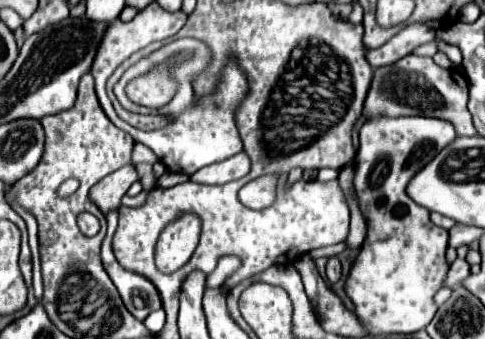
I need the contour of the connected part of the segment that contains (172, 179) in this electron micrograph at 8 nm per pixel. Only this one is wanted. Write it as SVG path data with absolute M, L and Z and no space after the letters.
M163 173L157 181L159 187L173 187L173 185L179 185L179 183L185 183L189 181L189 175L185 173Z

